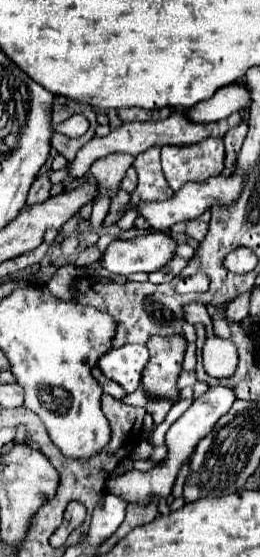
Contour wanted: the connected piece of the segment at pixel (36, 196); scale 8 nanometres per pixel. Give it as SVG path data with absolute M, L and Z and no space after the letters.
M43 171L41 175L37 175L37 179L33 181L31 189L29 189L29 197L27 203L41 203L51 195L51 179L49 179L51 171Z

